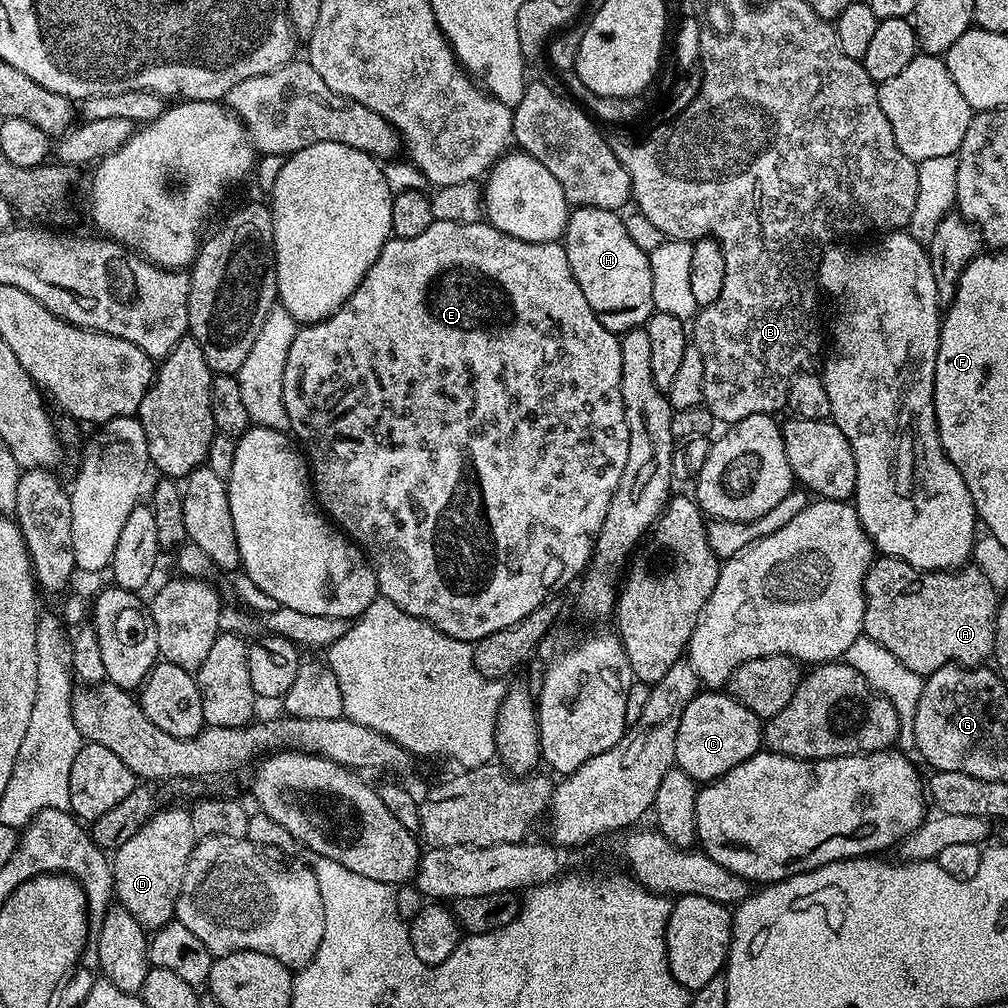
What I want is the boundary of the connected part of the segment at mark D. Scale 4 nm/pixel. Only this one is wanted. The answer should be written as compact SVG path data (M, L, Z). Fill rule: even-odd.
M180 808L161 810L147 820L130 839L115 849L111 857L112 887L119 907L124 908L145 930L155 930L169 924L176 914L178 894L182 890L182 878L186 874L188 860L198 838L194 834L191 811Z

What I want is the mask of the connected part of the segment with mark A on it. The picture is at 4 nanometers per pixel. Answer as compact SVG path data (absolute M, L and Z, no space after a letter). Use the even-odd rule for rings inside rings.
M880 556L873 559L864 579L863 635L890 650L913 674L927 674L953 662L976 666L992 655L996 596L997 589L978 567L921 572L896 556Z

